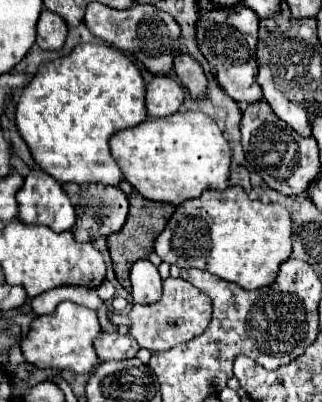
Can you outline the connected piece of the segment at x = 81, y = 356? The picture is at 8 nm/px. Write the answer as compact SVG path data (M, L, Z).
M60 302L52 314L36 316L32 320L30 332L20 340L20 348L26 362L34 364L36 368L60 368L84 374L98 364L96 350L92 348L92 342L98 334L100 322L94 310L74 302Z

